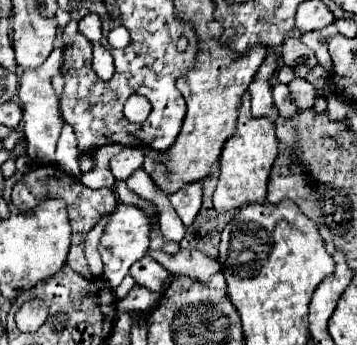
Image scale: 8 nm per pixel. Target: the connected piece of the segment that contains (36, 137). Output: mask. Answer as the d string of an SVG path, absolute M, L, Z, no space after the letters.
M54 49L40 67L26 69L20 77L18 97L22 101L22 111L24 111L22 121L24 121L24 133L26 133L27 155L34 164L50 163L55 160L56 141L62 127L62 115L58 107L58 95L54 93L54 87L50 81L54 75L60 73L60 61L62 61L62 49Z

